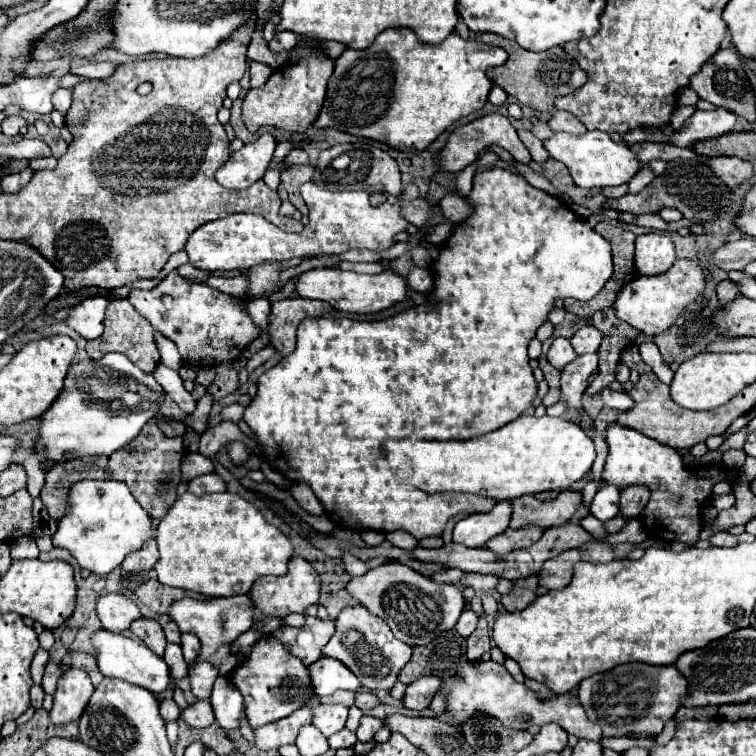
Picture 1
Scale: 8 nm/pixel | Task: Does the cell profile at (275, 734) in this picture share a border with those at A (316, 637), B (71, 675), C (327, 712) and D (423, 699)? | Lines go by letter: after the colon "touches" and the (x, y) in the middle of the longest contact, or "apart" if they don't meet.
A: apart
B: apart
C: touches (311, 714)
D: apart

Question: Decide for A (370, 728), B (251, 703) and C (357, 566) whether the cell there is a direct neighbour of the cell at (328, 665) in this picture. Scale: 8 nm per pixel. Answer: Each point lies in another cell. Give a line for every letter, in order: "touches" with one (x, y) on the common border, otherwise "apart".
A: apart
B: touches (311, 679)
C: apart

